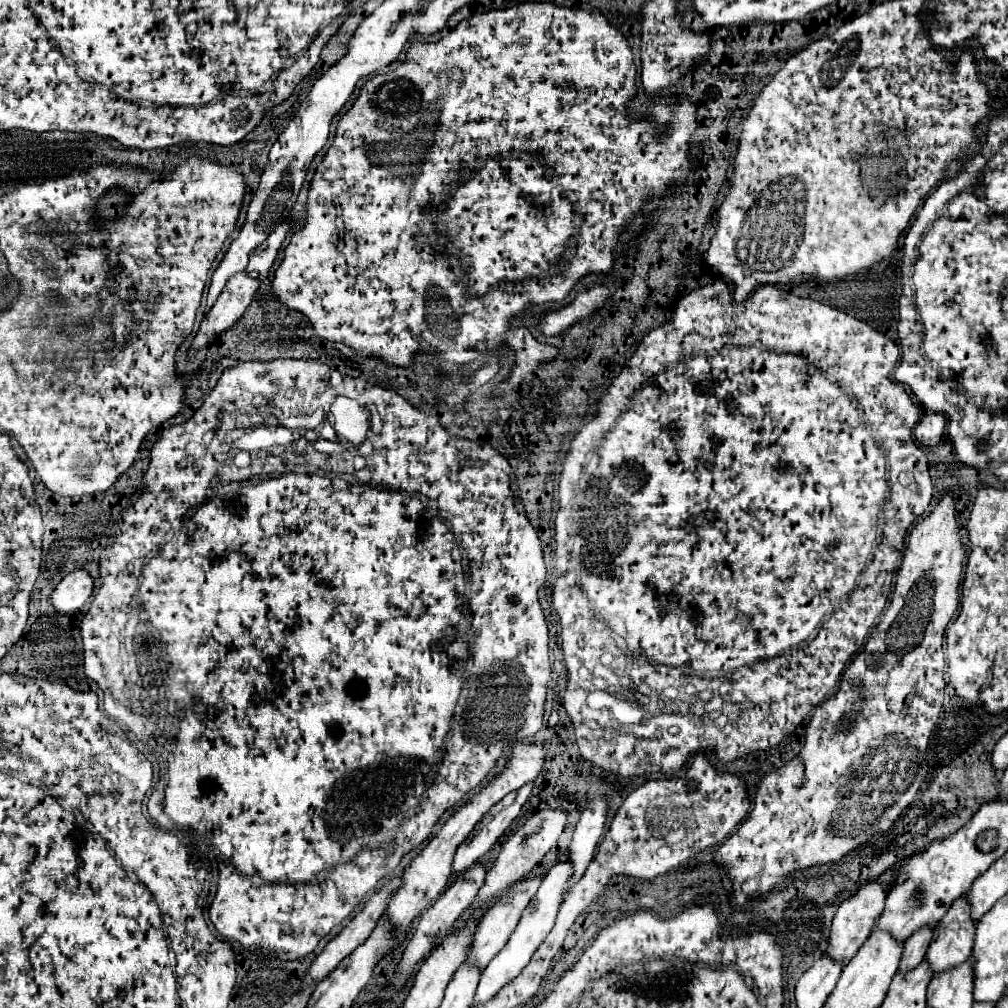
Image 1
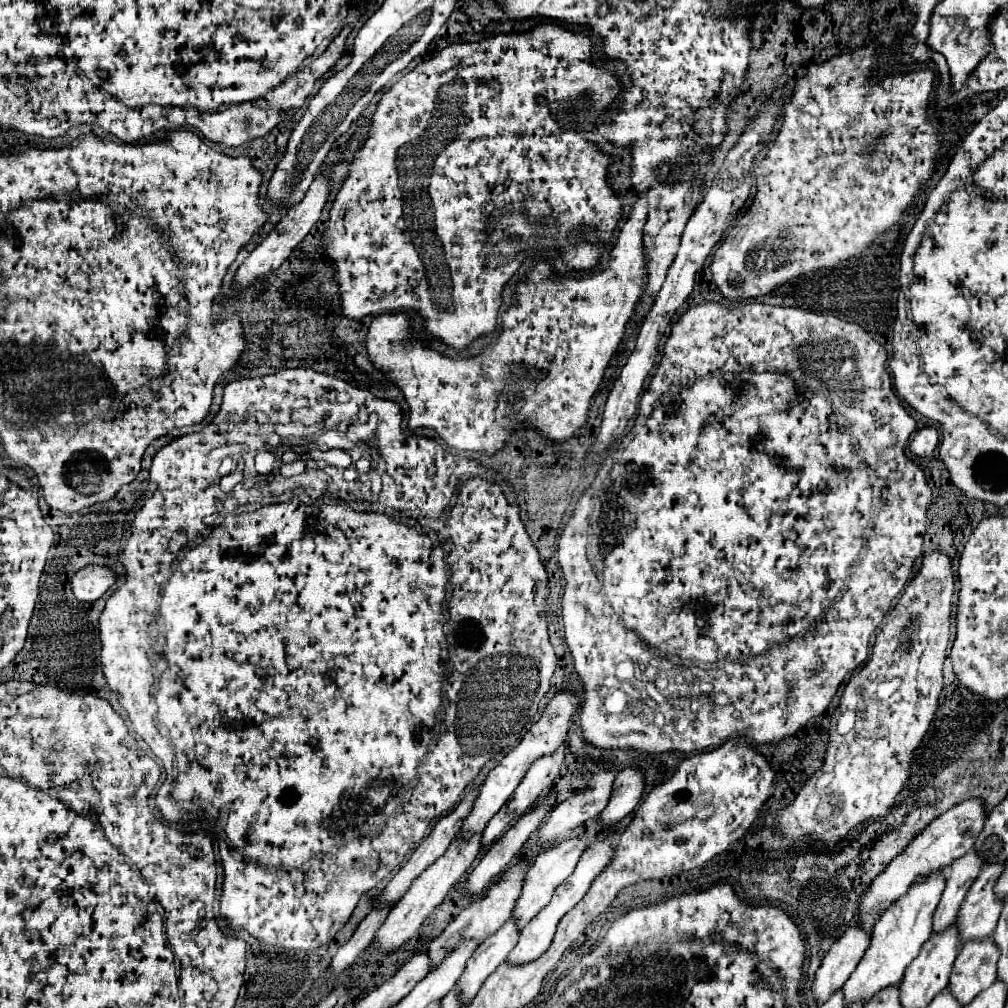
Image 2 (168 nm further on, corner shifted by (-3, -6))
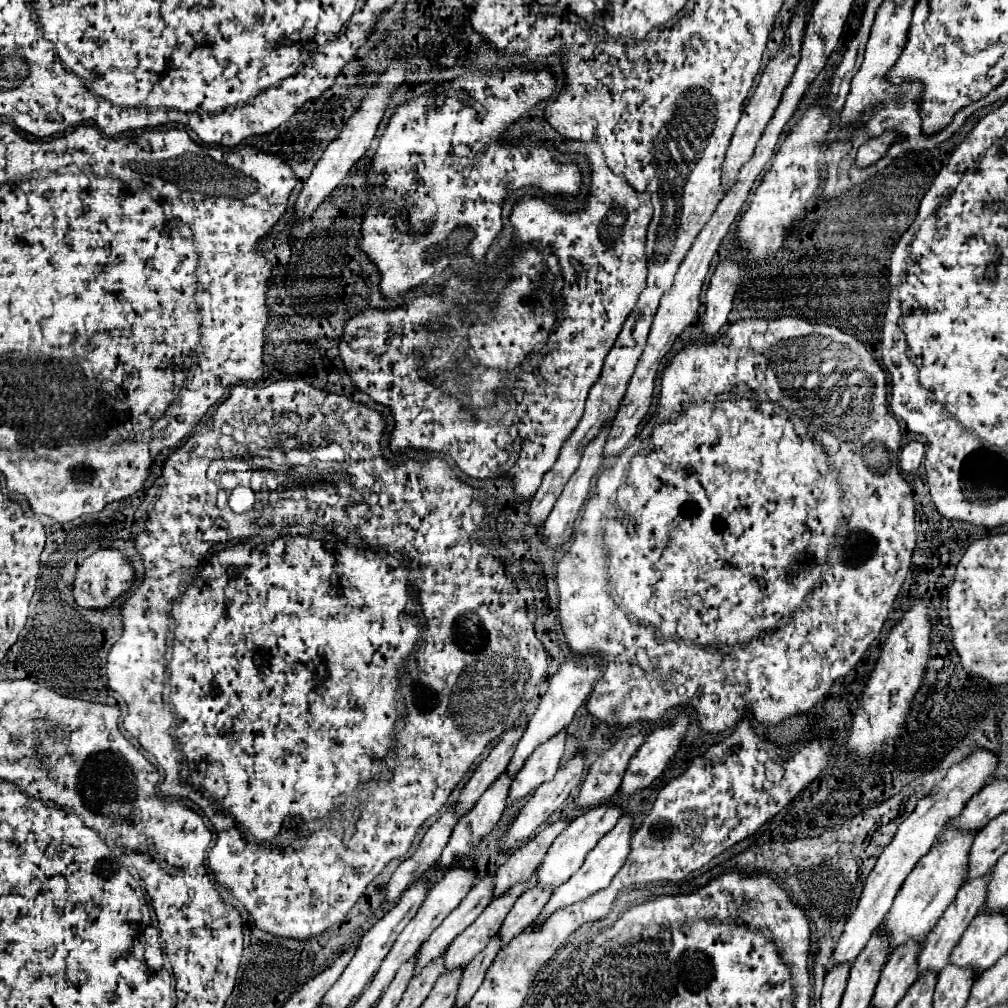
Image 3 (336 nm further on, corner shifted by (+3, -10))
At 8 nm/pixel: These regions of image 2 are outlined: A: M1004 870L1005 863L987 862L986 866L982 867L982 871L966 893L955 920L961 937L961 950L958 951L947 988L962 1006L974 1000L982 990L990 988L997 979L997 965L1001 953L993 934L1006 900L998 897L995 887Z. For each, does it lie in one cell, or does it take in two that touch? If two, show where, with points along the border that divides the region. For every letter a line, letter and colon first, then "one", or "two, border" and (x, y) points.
A: two, border (992, 937), (972, 938), (961, 943)

